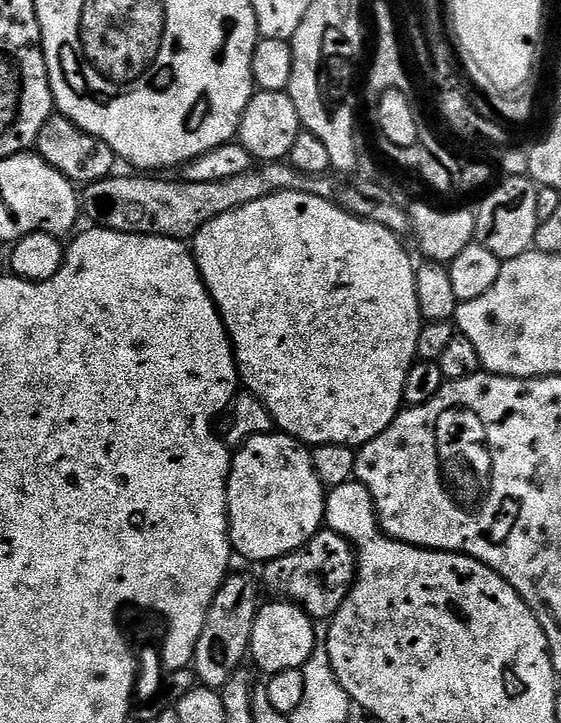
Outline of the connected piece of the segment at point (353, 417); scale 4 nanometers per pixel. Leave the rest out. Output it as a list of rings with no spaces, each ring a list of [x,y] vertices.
[[[279,192],[273,196],[262,198],[258,202],[250,202],[238,210],[230,210],[202,226],[198,234],[192,237],[190,247],[192,255],[196,257],[196,265],[200,271],[200,277],[204,279],[204,284],[208,287],[208,293],[216,303],[216,308],[220,311],[220,317],[224,320],[224,325],[228,331],[228,336],[232,340],[232,352],[236,355],[236,371],[240,373],[243,387],[257,396],[266,406],[266,410],[272,415],[273,425],[286,436],[293,436],[305,446],[315,446],[318,444],[346,444],[349,446],[359,446],[378,438],[394,422],[394,418],[402,411],[404,404],[404,387],[406,386],[406,374],[412,369],[412,365],[417,363],[416,351],[418,350],[418,334],[422,327],[422,317],[418,306],[418,290],[416,289],[416,269],[417,265],[412,264],[406,249],[400,245],[401,237],[395,232],[386,230],[386,226],[375,224],[369,220],[359,220],[346,210],[342,210],[337,204],[332,204],[326,198],[314,198],[314,194],[302,194],[301,192]]]

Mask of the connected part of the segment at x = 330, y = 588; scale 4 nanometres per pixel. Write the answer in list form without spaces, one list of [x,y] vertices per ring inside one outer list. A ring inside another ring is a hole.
[[[321,530],[312,537],[308,543],[303,544],[296,552],[289,556],[280,556],[276,560],[269,560],[263,565],[263,587],[269,588],[276,598],[287,598],[291,603],[298,605],[307,616],[316,622],[328,622],[335,616],[336,611],[342,606],[342,602],[348,596],[352,588],[352,582],[356,579],[356,553],[346,538],[342,538],[336,532]]]

